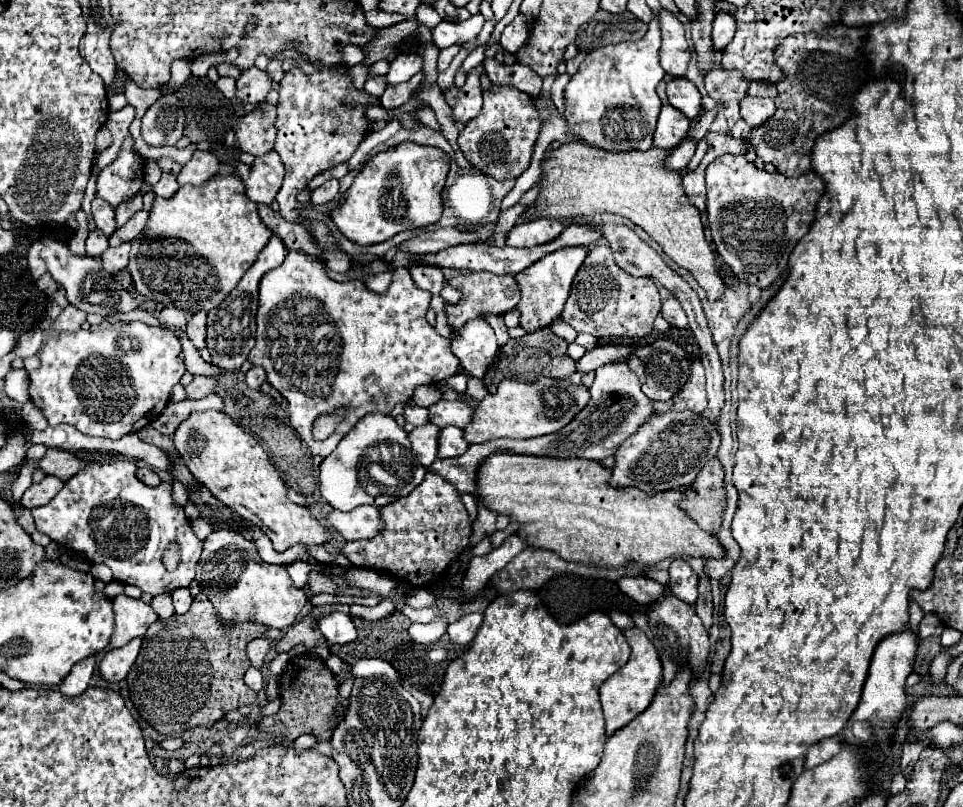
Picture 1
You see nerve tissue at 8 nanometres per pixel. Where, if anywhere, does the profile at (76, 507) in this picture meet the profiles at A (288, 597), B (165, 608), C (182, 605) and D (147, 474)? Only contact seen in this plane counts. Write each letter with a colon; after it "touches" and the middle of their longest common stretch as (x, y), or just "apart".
A: touches (198, 560)
B: touches (161, 594)
C: touches (178, 587)
D: touches (144, 482)

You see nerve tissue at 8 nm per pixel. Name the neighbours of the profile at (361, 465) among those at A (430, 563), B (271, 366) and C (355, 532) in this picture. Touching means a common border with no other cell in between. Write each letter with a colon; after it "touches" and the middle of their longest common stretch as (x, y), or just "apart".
A: touches (407, 494)
B: touches (353, 426)
C: touches (356, 507)

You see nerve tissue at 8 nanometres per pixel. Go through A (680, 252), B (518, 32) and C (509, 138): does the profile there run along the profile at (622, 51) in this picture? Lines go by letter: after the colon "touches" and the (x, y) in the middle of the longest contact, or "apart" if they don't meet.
A: touches (613, 150)
B: apart
C: apart

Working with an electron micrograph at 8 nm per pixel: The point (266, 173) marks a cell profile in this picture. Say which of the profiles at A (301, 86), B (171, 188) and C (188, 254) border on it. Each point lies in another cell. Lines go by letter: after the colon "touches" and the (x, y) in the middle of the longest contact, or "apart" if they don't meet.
A: touches (283, 172)
B: apart
C: touches (244, 189)

